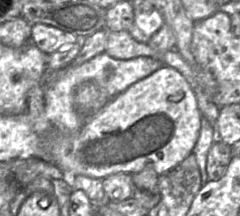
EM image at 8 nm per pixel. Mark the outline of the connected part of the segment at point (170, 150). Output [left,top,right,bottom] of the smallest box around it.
[27,65,202,179]

